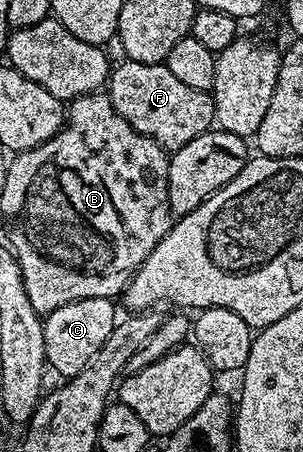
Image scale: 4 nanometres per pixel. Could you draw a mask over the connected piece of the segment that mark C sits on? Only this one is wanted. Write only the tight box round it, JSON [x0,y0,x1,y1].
[43,297,118,379]

